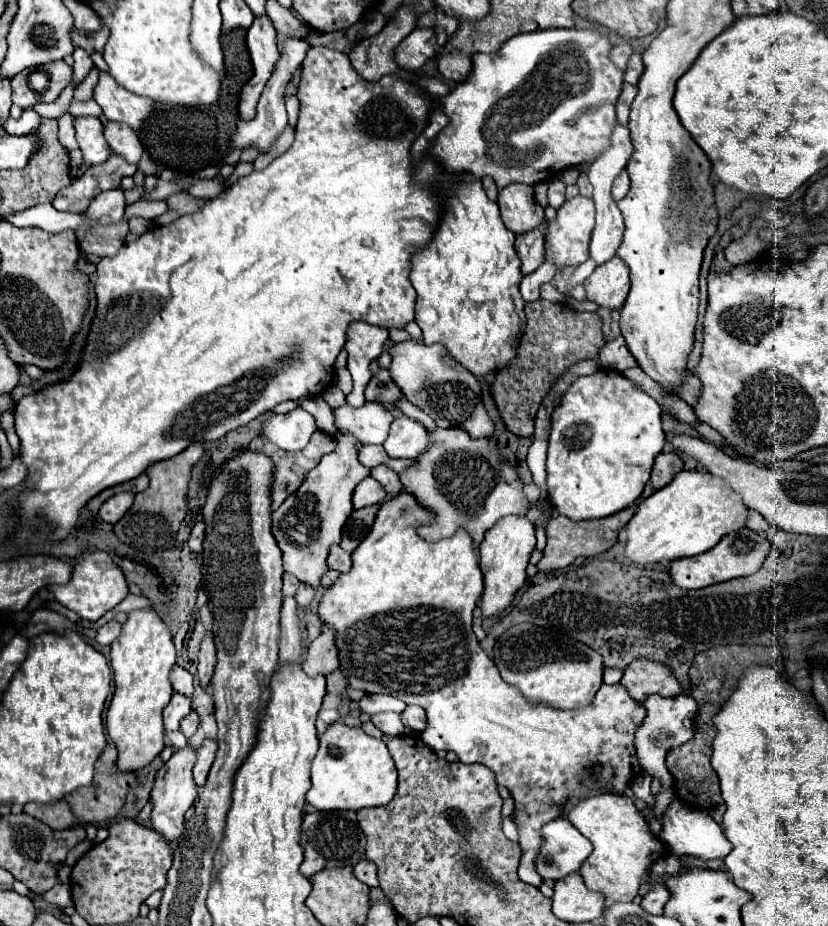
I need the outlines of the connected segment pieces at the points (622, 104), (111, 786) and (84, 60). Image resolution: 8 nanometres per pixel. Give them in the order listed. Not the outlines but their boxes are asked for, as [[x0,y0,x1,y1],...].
[[616,82,636,124],[64,740,138,824],[72,48,92,86]]

